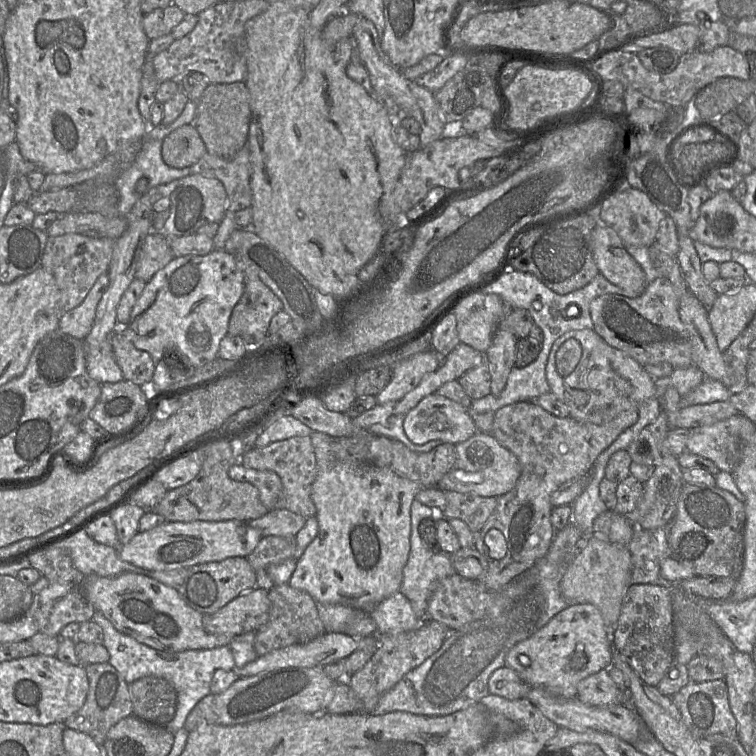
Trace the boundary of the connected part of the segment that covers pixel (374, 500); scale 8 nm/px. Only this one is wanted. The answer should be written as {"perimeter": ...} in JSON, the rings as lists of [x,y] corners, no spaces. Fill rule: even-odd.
{"perimeter":[[[313,431],[310,437],[317,461],[317,476],[312,484],[311,497],[316,507],[315,517],[318,521],[319,530],[317,536],[297,561],[296,569],[291,576],[289,584],[293,588],[307,592],[319,604],[346,605],[358,610],[371,612],[379,603],[400,591],[403,569],[408,561],[410,552],[411,504],[416,493],[423,487],[417,482],[399,476],[387,467],[377,467],[367,463],[336,463],[333,461],[331,442],[340,437],[331,437],[318,431]]]}

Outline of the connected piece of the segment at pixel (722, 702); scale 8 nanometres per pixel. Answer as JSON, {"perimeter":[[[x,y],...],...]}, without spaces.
{"perimeter":[[[725,680],[690,682],[672,697],[685,725],[696,738],[714,734],[738,738],[738,724],[730,708]]]}

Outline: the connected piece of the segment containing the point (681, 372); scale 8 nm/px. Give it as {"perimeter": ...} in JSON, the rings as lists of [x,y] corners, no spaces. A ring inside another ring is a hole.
{"perimeter":[[[693,364],[688,367],[674,368],[670,376],[655,379],[655,384],[658,388],[655,396],[660,402],[661,411],[663,397],[667,387],[673,386],[676,388],[680,396],[684,396],[699,386],[705,377],[706,376],[701,369]]]}

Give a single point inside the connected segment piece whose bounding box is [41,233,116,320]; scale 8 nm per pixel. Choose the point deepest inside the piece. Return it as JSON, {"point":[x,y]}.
{"point":[76,261]}

